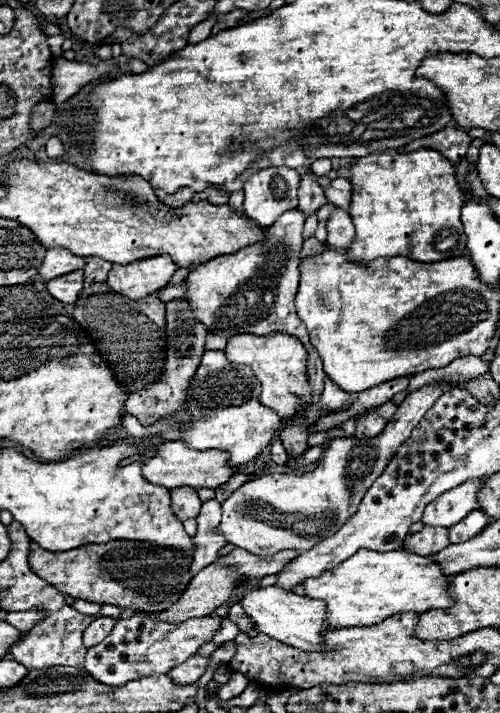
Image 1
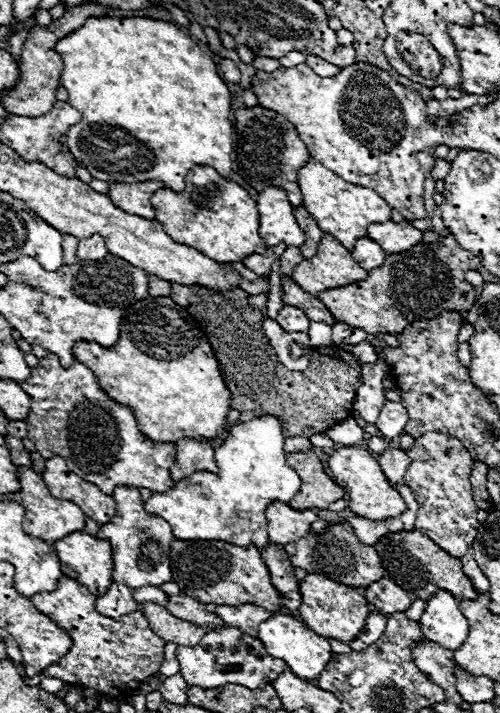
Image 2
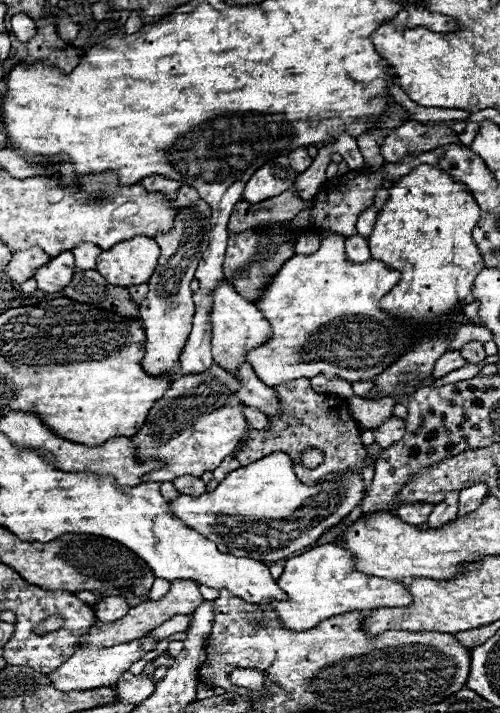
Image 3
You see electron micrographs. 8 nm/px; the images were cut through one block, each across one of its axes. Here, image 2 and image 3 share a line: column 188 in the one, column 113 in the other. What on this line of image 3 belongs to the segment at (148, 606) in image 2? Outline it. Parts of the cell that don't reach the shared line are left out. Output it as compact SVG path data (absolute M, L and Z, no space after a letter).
M180 580L180 582L172 582L168 594L160 600L144 600L142 604L138 604L136 608L130 608L128 614L112 624L100 624L96 622L90 632L86 634L86 642L82 644L88 646L88 648L108 648L108 646L116 646L116 644L126 644L126 642L132 642L132 640L138 640L142 636L146 636L148 632L152 632L154 628L158 628L160 624L164 624L166 620L170 620L172 616L178 616L178 614L192 614L202 602L204 598L200 596L200 590L198 590L200 584L192 582L192 580Z

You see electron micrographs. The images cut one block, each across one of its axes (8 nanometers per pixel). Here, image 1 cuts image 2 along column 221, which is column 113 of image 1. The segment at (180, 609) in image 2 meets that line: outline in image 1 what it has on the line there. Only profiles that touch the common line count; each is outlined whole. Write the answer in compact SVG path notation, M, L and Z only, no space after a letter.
M104 616L104 618L96 618L84 632L84 644L86 648L100 644L100 640L104 640L104 636L108 636L108 632L112 630L112 626L116 624L116 620Z

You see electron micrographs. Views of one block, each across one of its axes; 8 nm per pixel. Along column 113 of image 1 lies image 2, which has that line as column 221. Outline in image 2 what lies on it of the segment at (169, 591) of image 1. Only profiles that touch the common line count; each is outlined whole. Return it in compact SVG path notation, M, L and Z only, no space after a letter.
M172 540L170 548L170 568L172 582L180 586L182 594L192 596L202 604L224 604L224 606L240 606L240 604L256 604L268 612L278 612L282 598L280 592L270 582L270 572L258 552L256 546L234 546L220 540Z

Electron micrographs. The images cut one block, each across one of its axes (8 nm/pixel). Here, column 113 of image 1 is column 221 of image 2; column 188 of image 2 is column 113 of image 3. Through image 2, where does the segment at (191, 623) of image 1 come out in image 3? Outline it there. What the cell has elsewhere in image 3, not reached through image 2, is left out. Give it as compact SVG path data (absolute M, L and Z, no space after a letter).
M146 636L128 644L118 644L112 648L78 648L76 654L64 662L56 672L50 674L52 684L60 690L92 690L100 686L112 686L118 682L118 678L130 670L130 666L138 660L142 660L148 652L156 650L160 640Z

